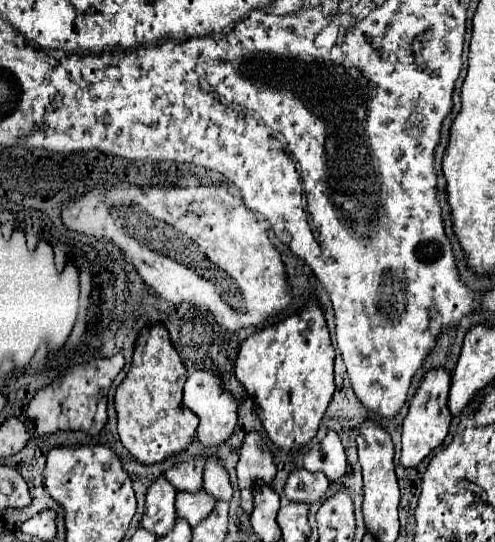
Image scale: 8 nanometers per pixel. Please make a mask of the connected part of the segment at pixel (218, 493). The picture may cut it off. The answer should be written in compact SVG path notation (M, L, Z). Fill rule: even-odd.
M207 458L205 470L203 470L203 488L215 498L229 502L233 496L233 488L229 482L229 474L225 466L217 458Z

